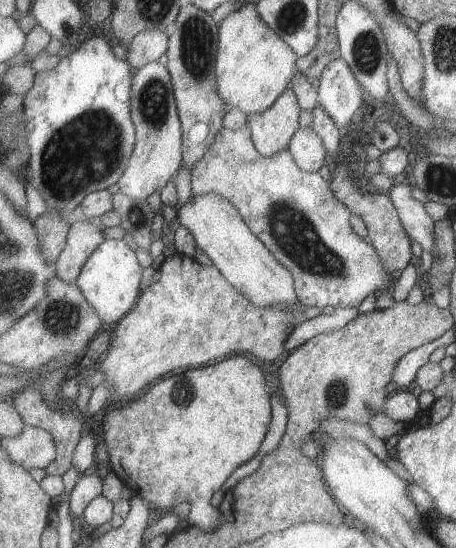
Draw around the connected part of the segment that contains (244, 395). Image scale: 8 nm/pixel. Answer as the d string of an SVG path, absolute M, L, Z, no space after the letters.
M235 354L207 368L197 367L163 377L134 402L105 408L99 426L100 437L106 446L111 469L133 493L139 493L155 508L172 510L179 503L189 503L191 514L187 521L190 524L201 529L219 529L225 517L210 504L210 499L261 449L272 420L271 397L259 362L249 355Z

